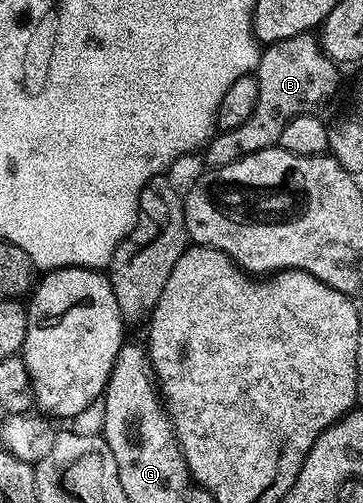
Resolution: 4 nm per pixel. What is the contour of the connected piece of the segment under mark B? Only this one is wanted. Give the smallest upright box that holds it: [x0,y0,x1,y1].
[203,33,341,168]

